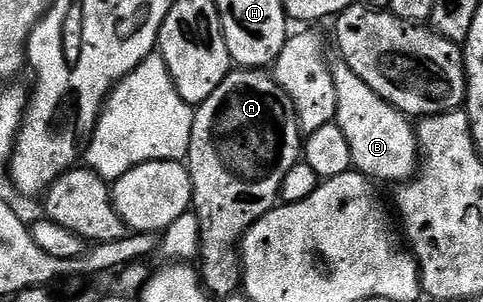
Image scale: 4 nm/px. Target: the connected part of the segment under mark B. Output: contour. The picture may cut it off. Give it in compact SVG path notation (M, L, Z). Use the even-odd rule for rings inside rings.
M341 61L330 63L332 81L336 85L336 105L338 106L337 124L348 137L348 149L352 149L353 170L363 174L371 181L383 179L386 183L401 185L413 179L420 162L416 127L407 116L397 111L390 103L384 102L379 95L348 65Z

